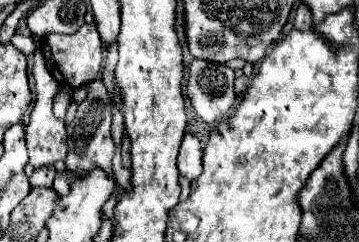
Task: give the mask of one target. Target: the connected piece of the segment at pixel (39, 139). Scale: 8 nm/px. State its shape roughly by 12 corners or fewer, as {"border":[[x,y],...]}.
{"border":[[35,52],[27,150],[35,168],[65,160],[65,124],[51,112],[57,80]]}

